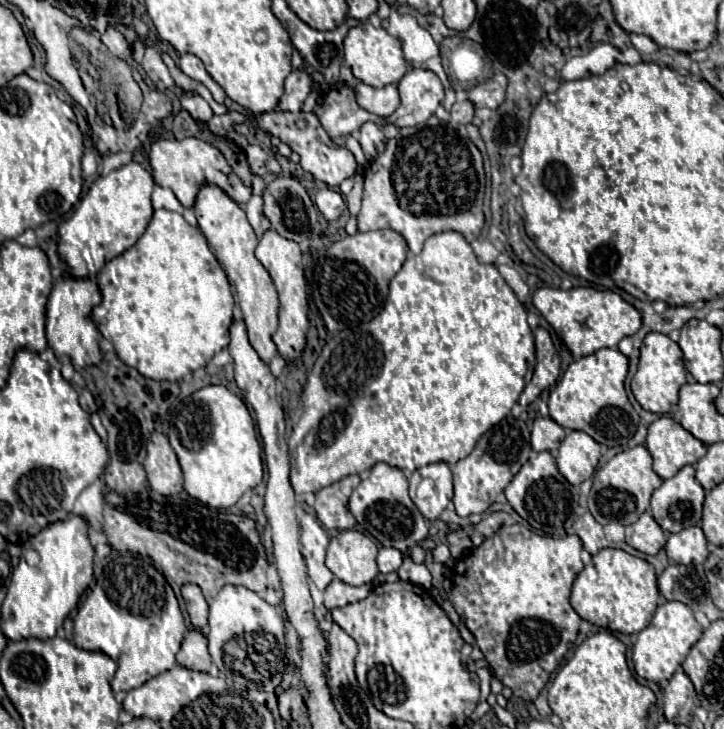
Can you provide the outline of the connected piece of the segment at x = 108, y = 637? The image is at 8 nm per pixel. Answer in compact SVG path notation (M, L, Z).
M117 554L101 572L75 616L73 642L77 648L103 652L117 662L113 692L129 692L149 678L175 668L175 654L185 636L179 602L163 574L145 558Z

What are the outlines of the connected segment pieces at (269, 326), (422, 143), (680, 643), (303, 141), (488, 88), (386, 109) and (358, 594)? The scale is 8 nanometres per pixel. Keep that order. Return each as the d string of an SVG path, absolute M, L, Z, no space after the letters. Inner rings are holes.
M203 184L195 198L195 214L199 220L199 228L205 234L209 246L215 248L217 256L223 260L227 274L233 278L237 292L239 292L239 306L245 318L245 326L249 332L249 342L257 350L257 354L269 364L271 358L277 354L277 348L271 340L271 334L277 330L277 290L269 278L269 272L255 256L257 236L245 216L241 204L231 200L219 186Z
M421 124L415 128L401 128L399 138L387 140L387 148L383 156L373 160L365 168L365 190L363 190L363 206L357 214L359 230L379 230L379 228L391 228L399 232L409 250L417 254L427 240L427 236L437 232L455 230L465 236L467 242L473 242L485 224L481 206L483 206L483 194L485 194L485 174L483 174L483 158L481 152L475 148L475 144L469 138L463 138L457 134L457 128L451 124Z
M665 602L665 604L661 604L657 608L653 620L649 622L649 626L643 628L637 634L637 640L635 640L635 646L633 646L633 668L635 668L635 672L641 678L653 680L653 682L669 680L673 676L673 672L685 660L689 648L699 640L701 632L703 632L703 628L695 620L689 606L685 606L683 602Z
M265 112L259 116L261 128L269 134L275 134L281 138L281 142L289 144L293 152L301 156L301 168L309 174L313 174L315 180L327 184L329 188L339 188L339 184L355 174L357 162L349 150L343 146L337 146L321 128L319 120L315 120L315 114L305 114L305 112Z
M495 74L493 78L489 78L469 90L469 94L467 94L469 102L473 104L475 110L481 110L481 108L497 110L505 98L505 86L507 86L507 78L503 74Z
M359 82L355 86L355 96L361 108L367 108L369 112L379 114L379 116L389 116L395 110L395 106L399 104L397 86L393 84L383 86L383 88L373 88L373 86Z
M333 578L333 582L325 588L323 596L325 596L325 608L333 610L337 606L347 606L367 598L367 586L349 586Z

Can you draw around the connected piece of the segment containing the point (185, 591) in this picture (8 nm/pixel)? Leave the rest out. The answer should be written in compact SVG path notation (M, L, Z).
M187 584L181 588L181 596L185 600L185 608L189 612L189 620L193 624L195 630L205 630L207 628L207 614L209 614L209 606L201 594L199 586Z

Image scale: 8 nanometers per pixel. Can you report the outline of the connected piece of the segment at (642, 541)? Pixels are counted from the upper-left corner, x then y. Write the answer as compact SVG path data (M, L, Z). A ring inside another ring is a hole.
M643 512L639 520L625 528L625 542L633 548L663 548L667 542L667 534L655 524L649 512Z

